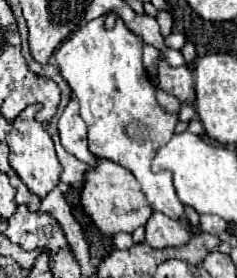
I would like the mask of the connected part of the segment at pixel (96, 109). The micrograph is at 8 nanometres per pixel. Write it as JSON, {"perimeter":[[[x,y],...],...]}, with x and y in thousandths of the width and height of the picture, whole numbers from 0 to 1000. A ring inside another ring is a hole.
{"perimeter":[[[447,58],[380,72],[253,158],[236,180],[253,266],[338,367],[338,417],[371,446],[380,547],[540,604],[591,655],[641,755],[759,791],[776,741],[743,705],[726,640],[658,633],[633,612],[633,568],[734,489],[751,417],[692,403],[658,367],[658,324],[599,237],[608,144],[515,72],[489,72],[481,101],[430,101],[439,72]]]}

